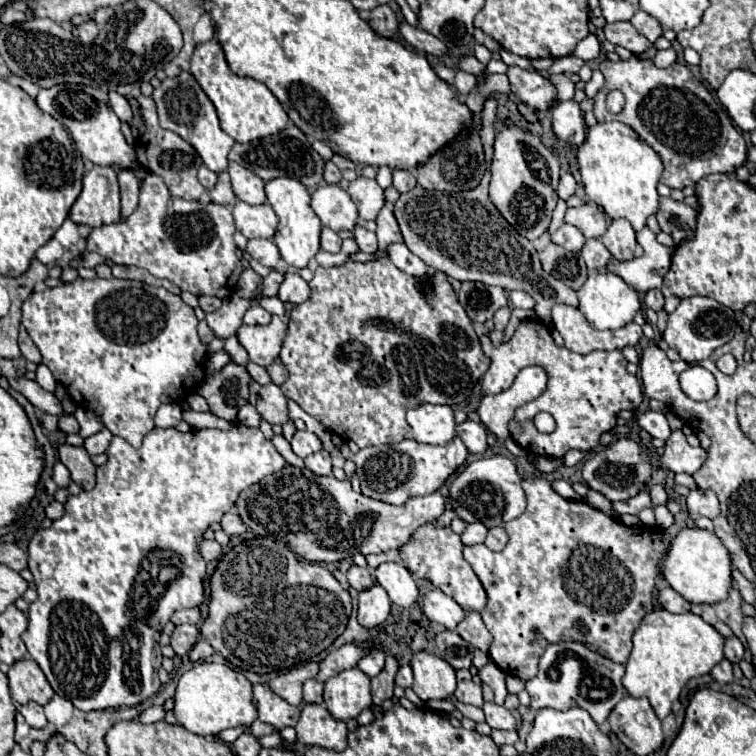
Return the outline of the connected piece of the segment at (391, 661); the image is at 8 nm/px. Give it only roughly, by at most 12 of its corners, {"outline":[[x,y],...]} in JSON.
{"outline":[[387,654],[385,668],[371,680],[373,704],[393,698],[397,660]]}

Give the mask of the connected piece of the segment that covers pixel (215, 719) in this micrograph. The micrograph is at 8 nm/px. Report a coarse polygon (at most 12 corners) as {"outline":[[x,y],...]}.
{"outline":[[229,664],[179,678],[177,722],[199,736],[253,724],[253,684]]}

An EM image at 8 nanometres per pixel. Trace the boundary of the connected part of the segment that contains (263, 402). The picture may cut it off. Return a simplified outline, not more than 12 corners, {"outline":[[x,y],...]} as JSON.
{"outline":[[273,382],[261,386],[255,408],[269,424],[289,420],[287,398]]}

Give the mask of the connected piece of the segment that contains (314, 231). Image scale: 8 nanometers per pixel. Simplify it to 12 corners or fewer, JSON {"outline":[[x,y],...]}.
{"outline":[[295,178],[265,182],[275,244],[293,268],[319,252],[321,220]]}

